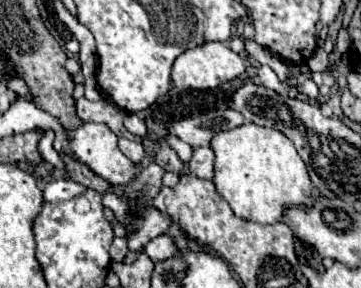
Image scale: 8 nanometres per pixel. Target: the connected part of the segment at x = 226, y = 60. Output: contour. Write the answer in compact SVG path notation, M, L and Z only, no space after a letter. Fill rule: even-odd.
M205 43L181 53L171 79L179 89L215 89L245 73L245 61L227 43Z

